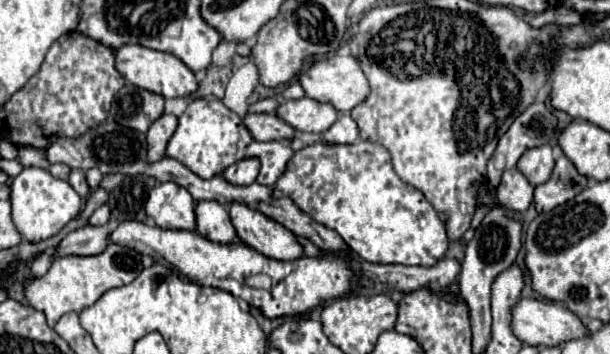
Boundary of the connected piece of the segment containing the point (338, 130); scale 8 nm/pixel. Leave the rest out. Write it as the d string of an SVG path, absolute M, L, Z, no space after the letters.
M342 116L342 118L336 120L336 124L332 128L326 130L324 142L332 142L332 144L352 144L352 142L358 140L358 136L360 136L358 124L350 116Z

